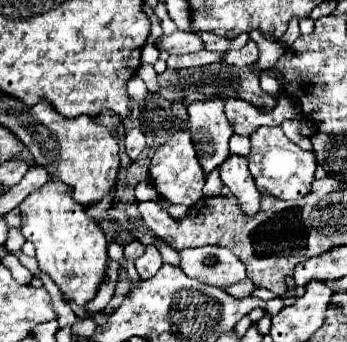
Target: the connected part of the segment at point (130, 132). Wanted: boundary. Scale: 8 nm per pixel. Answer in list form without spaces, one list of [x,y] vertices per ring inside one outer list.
[[[127,117],[125,121],[125,147],[127,147],[127,155],[135,161],[137,155],[145,149],[145,135],[141,131],[141,125],[137,119]]]

